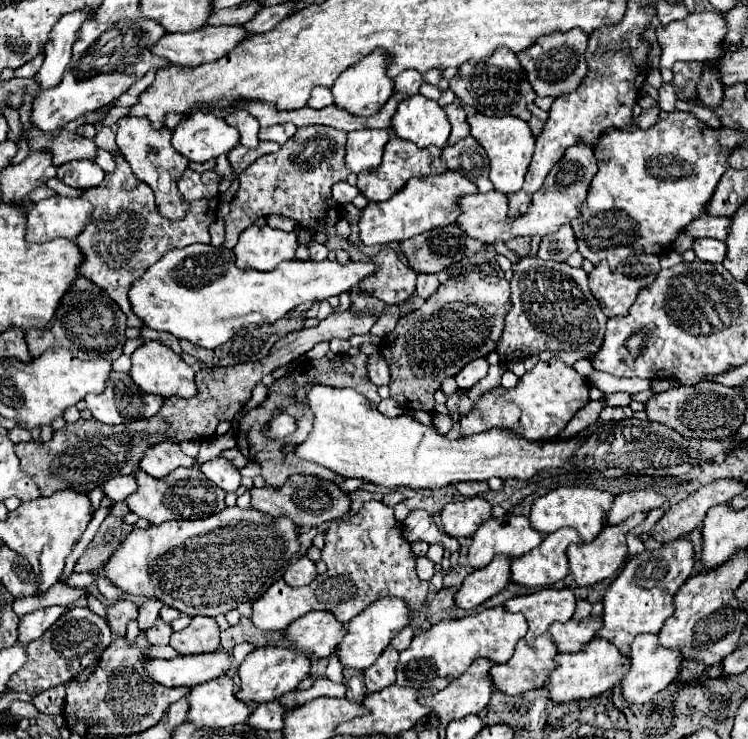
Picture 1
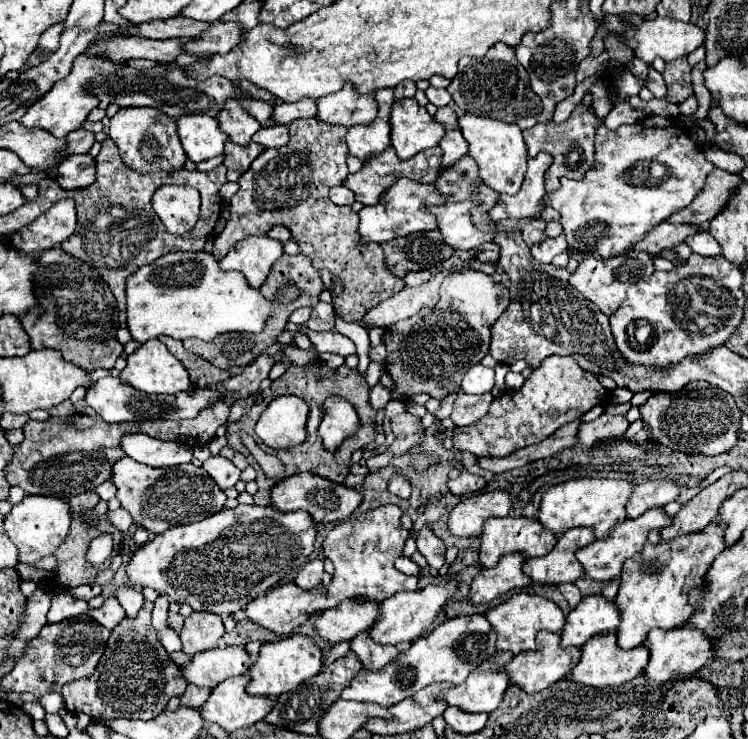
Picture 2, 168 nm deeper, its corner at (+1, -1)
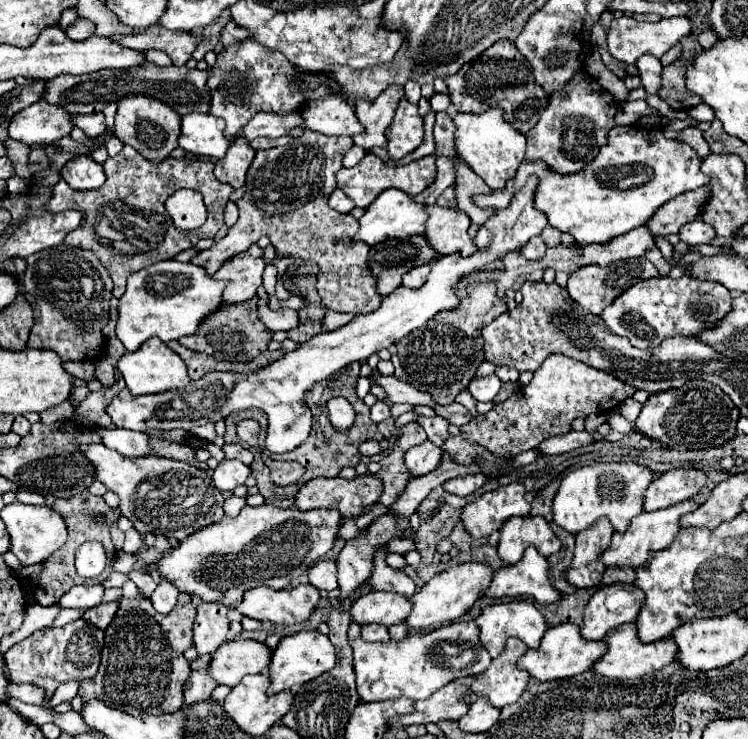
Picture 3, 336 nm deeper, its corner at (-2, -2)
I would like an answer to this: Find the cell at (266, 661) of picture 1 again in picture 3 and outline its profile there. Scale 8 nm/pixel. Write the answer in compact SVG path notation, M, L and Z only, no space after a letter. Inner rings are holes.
M306 630L306 632L292 634L292 636L284 636L272 654L272 662L270 662L272 684L270 684L268 692L276 694L282 690L300 688L302 684L306 684L306 682L318 678L320 674L332 670L334 664L336 664L334 644L328 640L328 636L320 634L318 630Z

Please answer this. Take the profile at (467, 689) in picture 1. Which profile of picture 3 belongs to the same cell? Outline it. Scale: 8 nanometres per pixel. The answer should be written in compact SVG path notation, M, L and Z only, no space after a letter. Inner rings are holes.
M510 638L506 642L504 652L492 660L490 668L476 676L474 684L470 686L472 694L466 698L468 702L486 696L492 706L504 708L508 704L514 704L520 694L526 690L530 676L526 670L520 670L516 666L518 658L528 650L528 646L516 638Z

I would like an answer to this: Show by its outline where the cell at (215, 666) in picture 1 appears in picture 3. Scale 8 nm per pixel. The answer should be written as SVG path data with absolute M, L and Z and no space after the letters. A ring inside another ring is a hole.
M232 640L222 644L210 662L210 676L218 684L236 686L248 674L262 674L268 670L272 650L256 640Z

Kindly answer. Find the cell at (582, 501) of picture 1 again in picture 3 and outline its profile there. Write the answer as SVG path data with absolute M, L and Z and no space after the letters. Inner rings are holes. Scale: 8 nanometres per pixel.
M596 462L582 466L562 480L552 504L554 522L572 534L578 534L606 516L616 532L626 532L630 520L642 512L644 490L652 480L654 472L636 462Z

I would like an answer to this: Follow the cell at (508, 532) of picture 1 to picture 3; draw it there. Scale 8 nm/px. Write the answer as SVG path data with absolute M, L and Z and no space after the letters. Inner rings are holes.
M542 516L510 518L500 528L500 534L498 554L506 564L516 564L528 546L536 546L536 550L546 558L562 548L560 540Z

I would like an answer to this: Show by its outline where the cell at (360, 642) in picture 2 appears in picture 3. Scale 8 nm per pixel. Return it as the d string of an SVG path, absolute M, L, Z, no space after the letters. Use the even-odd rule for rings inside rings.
M370 624L370 626L362 626L362 638L368 642L388 642L390 634L388 634L386 626Z

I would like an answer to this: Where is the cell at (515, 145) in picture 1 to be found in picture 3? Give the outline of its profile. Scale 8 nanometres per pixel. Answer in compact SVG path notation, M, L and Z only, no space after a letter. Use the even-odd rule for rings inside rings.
M486 110L484 114L456 114L454 116L456 124L456 152L458 156L492 188L492 190L502 190L508 180L516 176L516 170L520 162L524 160L524 150L526 150L526 138L518 130L514 130L506 120L504 112L496 110Z

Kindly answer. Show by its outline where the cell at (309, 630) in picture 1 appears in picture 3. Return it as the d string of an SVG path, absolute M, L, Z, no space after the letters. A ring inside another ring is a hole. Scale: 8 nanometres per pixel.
M370 592L360 596L348 610L352 620L362 624L402 624L412 612L410 598L396 592Z

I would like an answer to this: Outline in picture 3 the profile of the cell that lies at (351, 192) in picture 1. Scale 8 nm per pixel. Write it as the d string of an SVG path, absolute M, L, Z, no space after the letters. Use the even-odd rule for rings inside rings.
M338 188L330 194L330 198L328 198L328 206L330 206L332 210L336 210L336 212L342 212L342 214L348 214L348 212L354 208L352 200L348 200L348 196L346 196L344 192L340 192Z

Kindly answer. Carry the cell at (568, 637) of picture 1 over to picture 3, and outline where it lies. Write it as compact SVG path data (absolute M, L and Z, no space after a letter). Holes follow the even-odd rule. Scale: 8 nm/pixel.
M636 584L600 586L586 606L582 636L586 640L602 640L608 634L608 630L612 630L624 622L634 622L636 614L640 612L640 606L644 606L644 594L640 594L640 590L636 590Z

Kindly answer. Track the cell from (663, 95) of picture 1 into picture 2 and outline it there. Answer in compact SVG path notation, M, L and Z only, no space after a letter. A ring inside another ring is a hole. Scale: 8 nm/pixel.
M653 67L649 69L649 77L645 81L645 87L657 97L657 99L663 99L667 95L667 87L665 87L665 81L661 77L661 73L657 73Z

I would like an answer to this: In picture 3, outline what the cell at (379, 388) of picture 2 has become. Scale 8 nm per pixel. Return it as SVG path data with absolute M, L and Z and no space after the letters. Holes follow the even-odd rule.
M376 402L372 408L370 408L370 416L372 416L372 422L380 424L382 420L386 420L390 416L390 408L384 404L384 402Z

